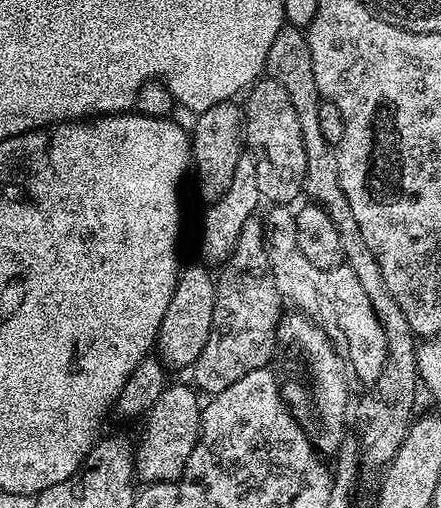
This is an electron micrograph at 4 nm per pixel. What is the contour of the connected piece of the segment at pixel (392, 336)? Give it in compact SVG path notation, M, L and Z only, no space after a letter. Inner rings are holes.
M285 24L281 32L277 32L277 40L273 40L273 48L269 48L266 73L285 92L289 92L289 100L293 100L293 112L297 112L297 124L301 124L303 143L305 144L305 180L303 189L306 197L314 205L320 206L337 224L337 232L341 236L341 248L345 265L361 280L361 288L365 288L365 296L369 296L369 304L373 304L373 312L385 332L385 364L381 364L381 372L377 380L366 387L363 399L359 402L359 438L357 449L359 465L364 471L382 471L393 460L397 448L405 440L409 432L415 412L415 386L420 385L417 372L417 336L413 328L409 328L409 320L405 320L405 312L385 288L385 280L381 276L381 268L369 252L365 240L361 240L361 228L357 228L357 220L353 220L353 212L349 212L349 202L345 200L345 192L341 192L341 184L337 176L337 153L327 142L325 132L321 128L321 112L319 111L319 89L317 80L313 78L313 56L309 52L307 35L300 27Z

